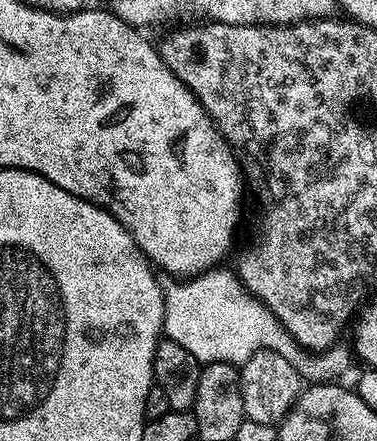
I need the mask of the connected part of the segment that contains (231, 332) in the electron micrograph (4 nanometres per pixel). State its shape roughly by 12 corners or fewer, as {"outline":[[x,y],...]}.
{"outline":[[233,270],[163,282],[163,336],[204,365],[282,355],[336,383],[351,344],[301,349]]}

